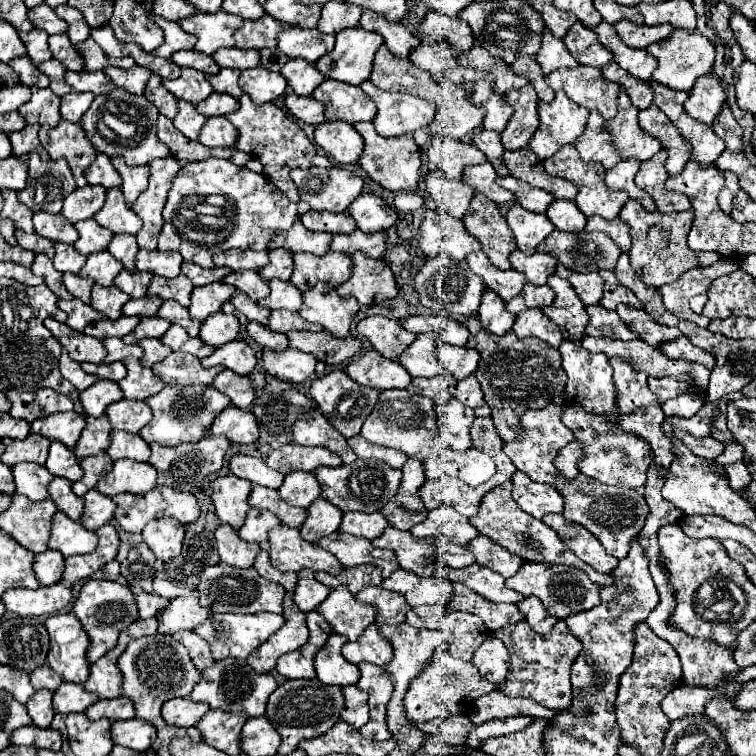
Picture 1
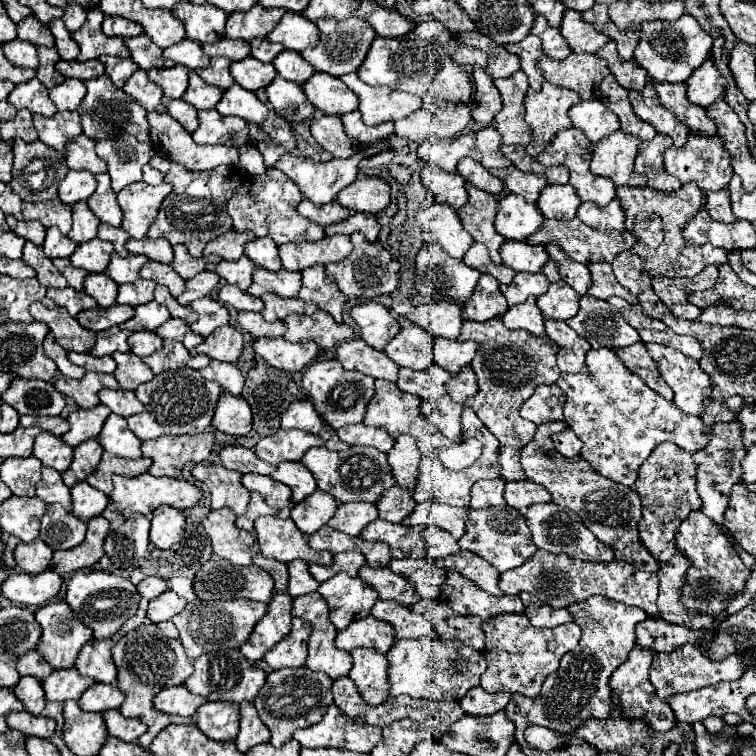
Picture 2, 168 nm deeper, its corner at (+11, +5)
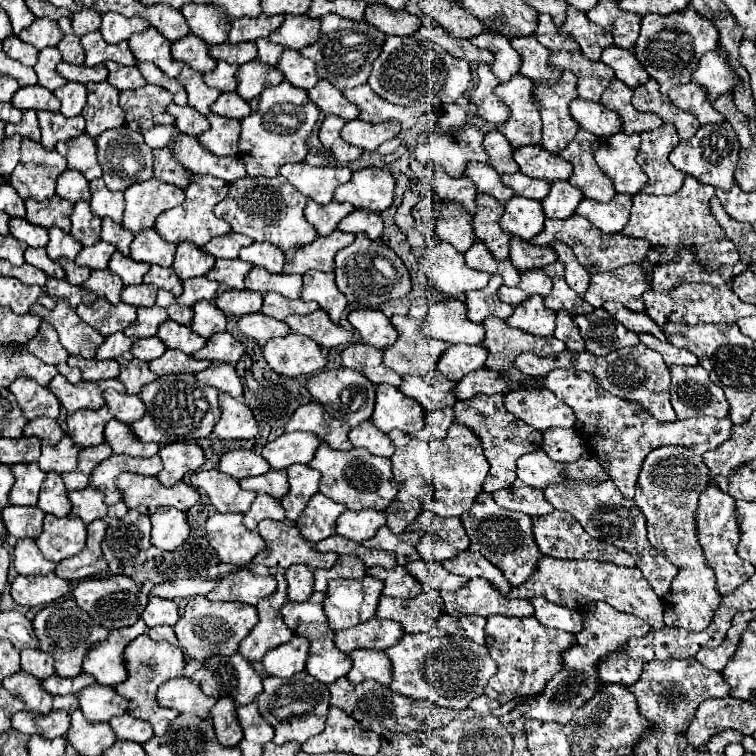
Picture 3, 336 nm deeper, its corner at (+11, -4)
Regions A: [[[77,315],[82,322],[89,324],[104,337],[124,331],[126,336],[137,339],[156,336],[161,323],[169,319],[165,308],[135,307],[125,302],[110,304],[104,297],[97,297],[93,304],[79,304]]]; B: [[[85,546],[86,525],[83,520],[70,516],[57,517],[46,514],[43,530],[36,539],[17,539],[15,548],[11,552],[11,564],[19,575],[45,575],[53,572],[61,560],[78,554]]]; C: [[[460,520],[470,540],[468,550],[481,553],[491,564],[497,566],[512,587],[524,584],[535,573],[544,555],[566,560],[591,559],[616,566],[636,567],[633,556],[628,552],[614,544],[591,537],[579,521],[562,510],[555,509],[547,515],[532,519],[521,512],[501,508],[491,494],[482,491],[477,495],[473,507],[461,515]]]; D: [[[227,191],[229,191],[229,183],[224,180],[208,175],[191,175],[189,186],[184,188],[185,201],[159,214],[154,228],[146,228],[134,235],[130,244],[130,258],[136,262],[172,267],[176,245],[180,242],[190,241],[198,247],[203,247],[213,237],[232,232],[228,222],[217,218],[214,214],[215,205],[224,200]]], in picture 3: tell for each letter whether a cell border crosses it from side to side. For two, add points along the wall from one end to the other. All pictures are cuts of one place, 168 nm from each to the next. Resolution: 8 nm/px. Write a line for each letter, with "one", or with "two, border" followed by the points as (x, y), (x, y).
A: two, border (137, 307), (135, 318), (124, 330)
B: two, border (35, 539), (34, 541), (40, 552), (47, 559), (56, 563)
C: two, border (533, 519), (531, 531), (534, 542), (543, 555)
D: two, border (154, 226), (154, 230), (163, 239), (171, 241), (175, 245)

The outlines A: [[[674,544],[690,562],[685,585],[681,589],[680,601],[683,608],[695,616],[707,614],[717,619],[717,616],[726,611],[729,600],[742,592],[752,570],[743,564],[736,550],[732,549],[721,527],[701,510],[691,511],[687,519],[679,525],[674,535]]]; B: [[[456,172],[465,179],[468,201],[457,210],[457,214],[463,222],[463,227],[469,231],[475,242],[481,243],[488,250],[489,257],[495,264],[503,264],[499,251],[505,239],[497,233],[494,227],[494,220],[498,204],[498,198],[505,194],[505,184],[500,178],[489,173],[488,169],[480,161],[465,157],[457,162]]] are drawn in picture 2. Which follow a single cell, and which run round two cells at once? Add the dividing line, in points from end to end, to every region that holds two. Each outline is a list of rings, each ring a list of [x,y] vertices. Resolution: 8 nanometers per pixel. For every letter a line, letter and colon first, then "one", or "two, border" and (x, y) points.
A: one
B: two, border (466, 182), (470, 182), (497, 198)

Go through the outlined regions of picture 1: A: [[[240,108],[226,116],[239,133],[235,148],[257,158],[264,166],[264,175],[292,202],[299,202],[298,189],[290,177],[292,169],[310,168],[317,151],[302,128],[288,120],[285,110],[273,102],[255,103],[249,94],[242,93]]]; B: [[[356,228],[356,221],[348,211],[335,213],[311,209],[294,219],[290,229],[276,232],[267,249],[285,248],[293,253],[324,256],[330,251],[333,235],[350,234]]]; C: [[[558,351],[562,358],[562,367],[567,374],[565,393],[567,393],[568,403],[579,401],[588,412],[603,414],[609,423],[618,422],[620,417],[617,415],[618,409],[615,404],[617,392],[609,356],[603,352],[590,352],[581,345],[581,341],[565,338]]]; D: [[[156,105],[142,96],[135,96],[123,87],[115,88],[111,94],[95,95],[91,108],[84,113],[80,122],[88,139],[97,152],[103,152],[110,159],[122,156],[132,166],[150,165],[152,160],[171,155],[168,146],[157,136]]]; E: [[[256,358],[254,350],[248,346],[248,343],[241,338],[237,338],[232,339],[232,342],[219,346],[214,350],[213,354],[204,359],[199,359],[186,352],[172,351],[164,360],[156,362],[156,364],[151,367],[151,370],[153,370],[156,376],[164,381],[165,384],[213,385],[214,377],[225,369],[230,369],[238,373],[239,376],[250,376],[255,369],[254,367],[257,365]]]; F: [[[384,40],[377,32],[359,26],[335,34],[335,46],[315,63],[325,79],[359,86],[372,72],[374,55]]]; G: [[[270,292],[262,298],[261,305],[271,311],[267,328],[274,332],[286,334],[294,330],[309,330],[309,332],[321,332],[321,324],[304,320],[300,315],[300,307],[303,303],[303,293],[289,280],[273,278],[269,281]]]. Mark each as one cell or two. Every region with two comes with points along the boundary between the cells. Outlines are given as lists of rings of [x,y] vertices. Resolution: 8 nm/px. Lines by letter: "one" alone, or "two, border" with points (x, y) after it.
A: one
B: two, border (299, 216), (301, 222), (308, 229), (328, 231), (333, 234)
C: one
D: one
E: two, border (201, 359), (200, 362), (204, 367), (219, 364), (225, 368)
F: one
G: two, border (271, 311), (283, 308), (298, 312)

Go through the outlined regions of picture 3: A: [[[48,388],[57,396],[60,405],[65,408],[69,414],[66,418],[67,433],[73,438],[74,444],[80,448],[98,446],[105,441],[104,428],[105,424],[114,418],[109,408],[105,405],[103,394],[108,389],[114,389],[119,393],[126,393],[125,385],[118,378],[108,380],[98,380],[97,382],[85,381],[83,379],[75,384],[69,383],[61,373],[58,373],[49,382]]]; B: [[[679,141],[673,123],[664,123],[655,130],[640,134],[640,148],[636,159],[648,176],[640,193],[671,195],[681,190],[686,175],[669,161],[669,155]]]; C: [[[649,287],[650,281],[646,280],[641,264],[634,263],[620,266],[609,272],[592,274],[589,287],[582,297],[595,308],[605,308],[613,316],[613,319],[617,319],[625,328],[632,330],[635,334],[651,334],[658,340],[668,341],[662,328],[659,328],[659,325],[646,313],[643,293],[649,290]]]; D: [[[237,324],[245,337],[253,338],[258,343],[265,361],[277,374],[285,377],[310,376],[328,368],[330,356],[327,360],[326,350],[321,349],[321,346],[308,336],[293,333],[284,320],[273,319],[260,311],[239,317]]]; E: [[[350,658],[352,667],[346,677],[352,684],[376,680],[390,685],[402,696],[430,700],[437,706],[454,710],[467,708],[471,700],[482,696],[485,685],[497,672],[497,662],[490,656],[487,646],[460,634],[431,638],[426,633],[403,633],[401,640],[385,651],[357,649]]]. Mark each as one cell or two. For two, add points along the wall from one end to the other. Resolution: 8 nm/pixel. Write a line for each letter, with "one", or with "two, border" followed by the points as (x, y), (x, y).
A: two, border (104, 405), (97, 408), (77, 409), (69, 414)
B: one
C: two, border (602, 307), (610, 299), (621, 302), (635, 311), (645, 311)
D: two, border (291, 331), (287, 335), (272, 337), (261, 348)
E: two, border (385, 651), (384, 653), (391, 666), (390, 685)

